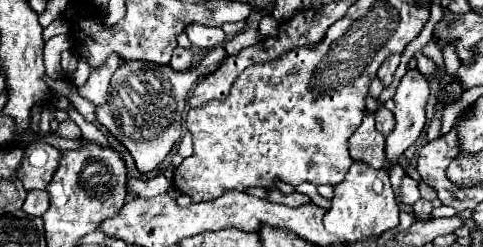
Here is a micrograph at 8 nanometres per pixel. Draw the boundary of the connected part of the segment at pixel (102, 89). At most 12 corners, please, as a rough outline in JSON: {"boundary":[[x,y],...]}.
{"boundary":[[119,55],[89,75],[77,89],[95,105],[105,105],[109,79],[123,63]]}

